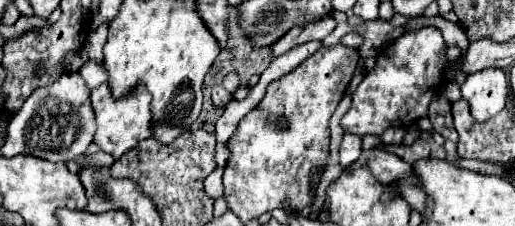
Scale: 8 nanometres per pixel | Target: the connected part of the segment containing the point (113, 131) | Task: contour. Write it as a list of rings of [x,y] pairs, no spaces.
[[[102,83],[92,91],[92,107],[96,113],[98,131],[94,135],[94,143],[102,147],[102,151],[112,153],[114,159],[130,151],[138,141],[150,137],[150,93],[144,87],[130,91],[126,99],[114,99],[110,95],[110,83]]]

